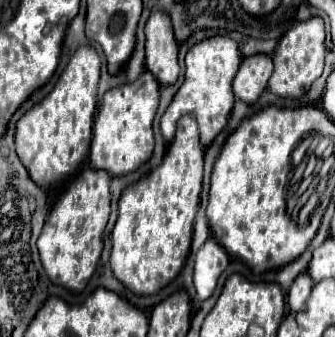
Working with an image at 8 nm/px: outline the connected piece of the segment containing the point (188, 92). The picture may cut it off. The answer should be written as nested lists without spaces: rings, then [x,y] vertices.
[[[226,36],[204,38],[188,50],[184,82],[178,88],[176,96],[172,98],[170,106],[166,108],[166,112],[160,120],[160,130],[162,130],[166,142],[172,142],[174,132],[176,132],[176,122],[184,114],[196,116],[198,128],[200,128],[200,138],[202,138],[204,146],[208,146],[214,140],[214,136],[226,126],[228,116],[232,112],[232,106],[234,106],[232,78],[234,78],[240,62],[242,62],[242,56],[238,52],[238,44]]]

